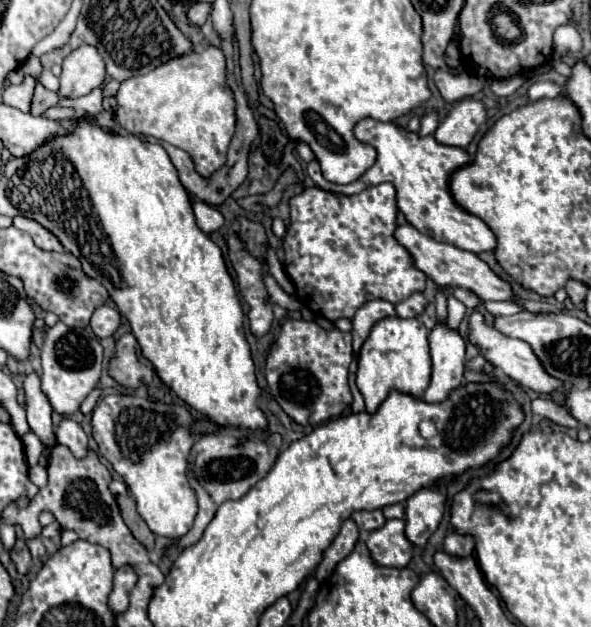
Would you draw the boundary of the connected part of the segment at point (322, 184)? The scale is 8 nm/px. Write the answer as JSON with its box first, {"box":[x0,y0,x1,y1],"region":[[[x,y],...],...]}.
{"box":[307,118,497,252],"region":[[[363,118],[355,124],[355,136],[363,142],[371,144],[377,150],[375,164],[355,182],[339,186],[331,184],[323,178],[321,168],[317,166],[317,160],[309,162],[307,174],[309,178],[323,190],[335,192],[335,194],[359,194],[371,186],[391,182],[395,186],[395,198],[397,198],[397,210],[423,234],[429,234],[431,238],[439,242],[453,244],[461,250],[469,252],[487,252],[493,250],[497,240],[491,228],[477,216],[461,210],[451,194],[449,194],[449,176],[453,170],[469,164],[469,154],[463,148],[457,146],[445,146],[439,144],[433,136],[419,136],[417,132],[409,132],[403,126],[395,126],[393,122],[379,122],[373,118]]]}

